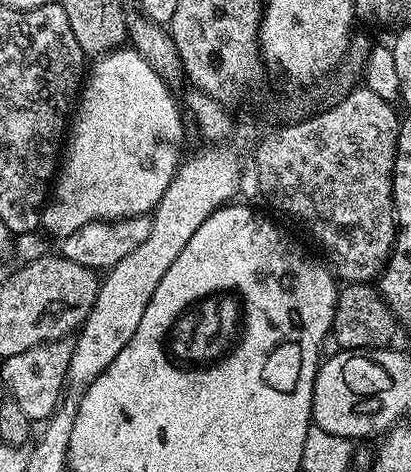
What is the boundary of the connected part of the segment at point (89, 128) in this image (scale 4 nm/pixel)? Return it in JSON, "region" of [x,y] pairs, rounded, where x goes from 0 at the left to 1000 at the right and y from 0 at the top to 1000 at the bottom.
{"region":[[[297,97],[229,136],[204,172],[163,311],[100,453],[100,483],[136,504],[182,496],[192,479],[234,466],[365,451],[445,339],[443,222],[431,222],[423,189],[343,112],[321,97]]]}

